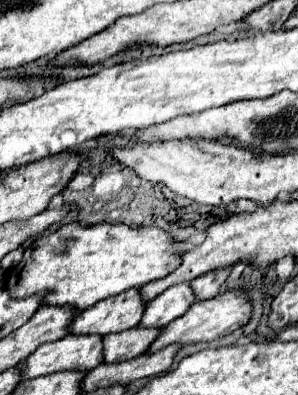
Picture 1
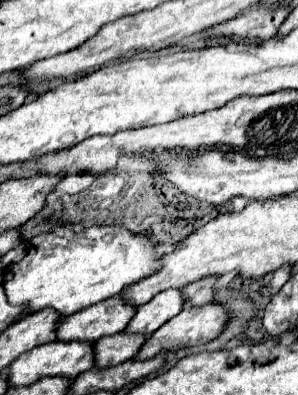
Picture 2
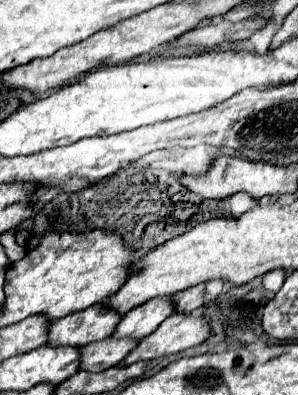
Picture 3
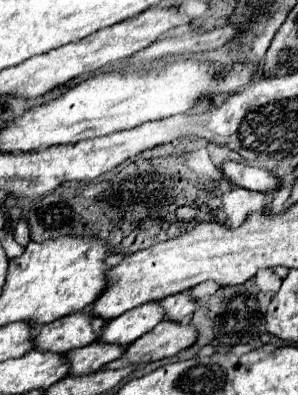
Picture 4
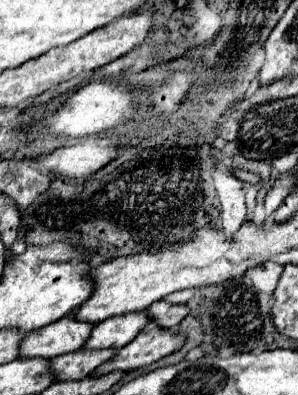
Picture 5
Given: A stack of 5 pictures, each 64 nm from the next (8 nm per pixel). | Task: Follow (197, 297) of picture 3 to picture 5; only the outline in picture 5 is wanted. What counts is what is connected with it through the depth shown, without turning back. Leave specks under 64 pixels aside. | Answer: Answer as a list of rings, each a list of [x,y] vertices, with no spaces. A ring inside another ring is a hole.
[[[160,300],[148,306],[148,314],[156,326],[172,330],[188,314],[188,308],[184,304],[170,304],[168,300]]]

